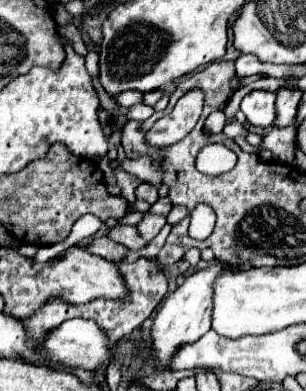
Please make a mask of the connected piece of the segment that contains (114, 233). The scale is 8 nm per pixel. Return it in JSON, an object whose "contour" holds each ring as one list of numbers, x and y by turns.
{"contour":[[115,226,109,232,109,238,117,243,123,244,130,250,137,251,147,246,147,242,137,234,137,228,135,226]]}

